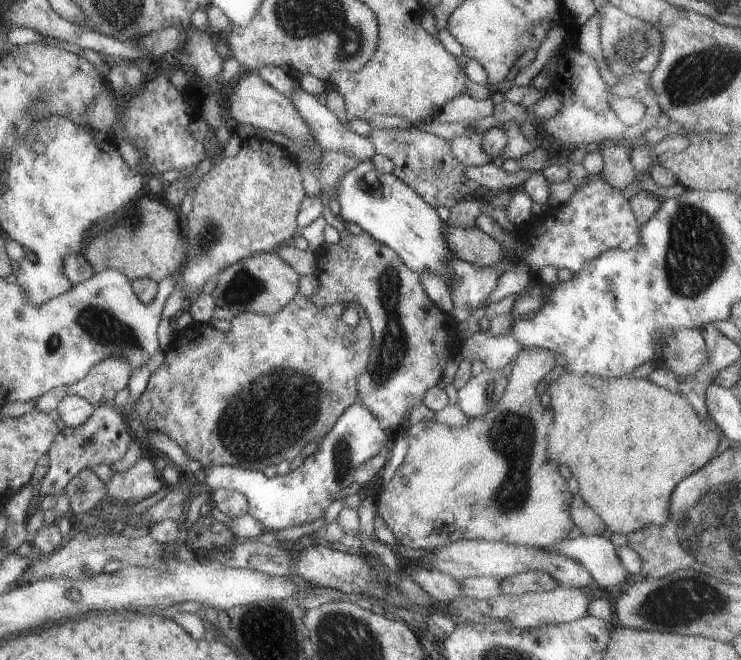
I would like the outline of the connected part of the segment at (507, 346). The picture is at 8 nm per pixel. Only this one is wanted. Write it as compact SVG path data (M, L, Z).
M480 331L471 338L459 341L458 354L470 364L480 361L484 369L501 370L523 348L509 331L499 337L491 337Z

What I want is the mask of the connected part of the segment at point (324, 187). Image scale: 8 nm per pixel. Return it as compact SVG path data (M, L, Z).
M325 151L322 152L321 161L318 168L318 176L316 177L319 191L329 192L335 194L336 187L339 187L340 179L357 166L358 162L356 158L351 156L334 152Z

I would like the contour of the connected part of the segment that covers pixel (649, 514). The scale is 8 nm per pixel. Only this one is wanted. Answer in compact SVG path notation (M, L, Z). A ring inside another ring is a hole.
M565 371L548 385L549 408L555 418L547 430L547 457L571 470L579 482L579 497L611 533L627 536L641 526L660 526L667 522L669 496L675 484L710 462L723 445L719 432L701 421L683 396L642 377L599 377Z

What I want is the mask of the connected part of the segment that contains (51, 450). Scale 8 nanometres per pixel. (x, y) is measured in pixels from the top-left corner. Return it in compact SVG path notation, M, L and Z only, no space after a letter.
M99 404L93 408L92 414L81 426L64 427L53 438L45 456L48 460L48 468L38 484L35 497L29 508L37 507L43 498L48 495L58 495L75 474L83 468L93 468L96 464L108 465L110 462L118 462L133 439L130 427L121 409L113 404Z

